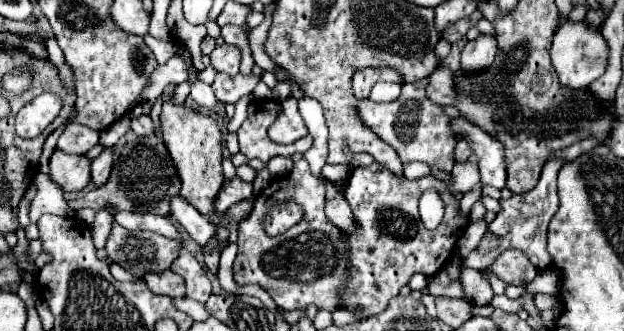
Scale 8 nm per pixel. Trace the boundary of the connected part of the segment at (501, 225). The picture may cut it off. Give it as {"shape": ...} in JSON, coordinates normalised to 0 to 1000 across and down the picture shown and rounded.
{"shape":[[[881,480],[865,529],[862,559],[837,589],[824,589],[817,601],[801,607],[804,613],[804,644],[798,644],[798,656],[782,680],[782,698],[795,716],[801,716],[801,734],[795,752],[788,752],[785,764],[763,764],[763,752],[756,764],[750,764],[747,776],[737,776],[737,813],[753,807],[753,813],[779,813],[785,807],[785,795],[811,752],[833,752],[846,770],[846,782],[853,789],[853,801],[859,801],[862,819],[872,819],[885,801],[885,770],[878,764],[878,674],[888,656],[888,644],[894,637],[894,583],[891,583],[891,529],[897,517],[897,505],[907,492],[907,480]]]}

